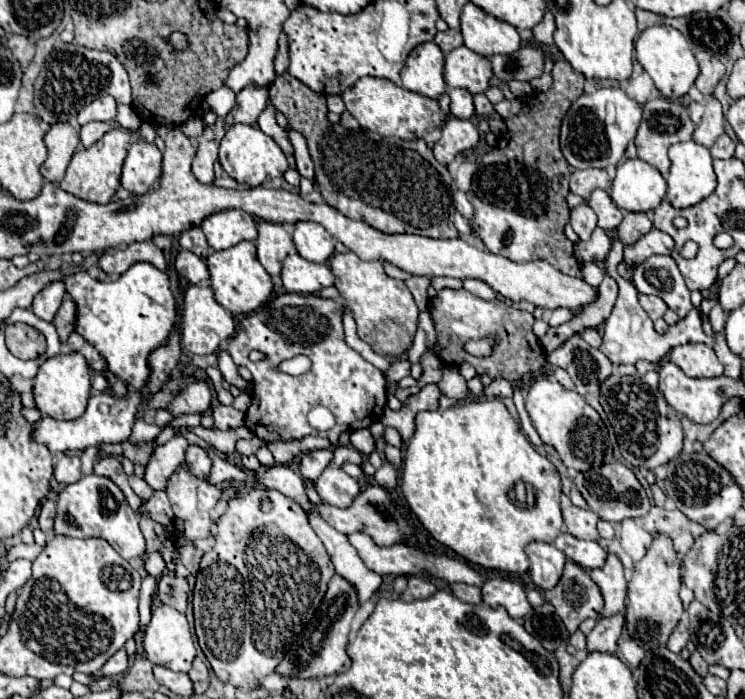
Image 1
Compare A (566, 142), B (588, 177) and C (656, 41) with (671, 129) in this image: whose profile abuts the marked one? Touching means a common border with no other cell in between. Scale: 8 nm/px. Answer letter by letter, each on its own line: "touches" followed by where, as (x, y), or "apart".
A: touches (639, 124)
B: apart
C: touches (669, 98)

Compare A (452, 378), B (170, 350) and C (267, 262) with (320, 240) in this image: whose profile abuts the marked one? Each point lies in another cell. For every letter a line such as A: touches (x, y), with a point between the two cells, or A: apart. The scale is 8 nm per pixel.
A: apart
B: apart
C: touches (292, 240)

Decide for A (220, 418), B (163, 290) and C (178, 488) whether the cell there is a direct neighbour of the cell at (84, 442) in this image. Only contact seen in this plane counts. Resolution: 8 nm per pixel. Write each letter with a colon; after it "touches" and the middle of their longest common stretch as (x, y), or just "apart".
A: apart
B: touches (135, 389)
C: apart

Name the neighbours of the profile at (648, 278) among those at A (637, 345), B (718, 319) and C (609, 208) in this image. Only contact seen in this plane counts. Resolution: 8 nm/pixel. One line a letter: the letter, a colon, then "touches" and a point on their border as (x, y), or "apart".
A: touches (687, 313)
B: apart
C: apart

